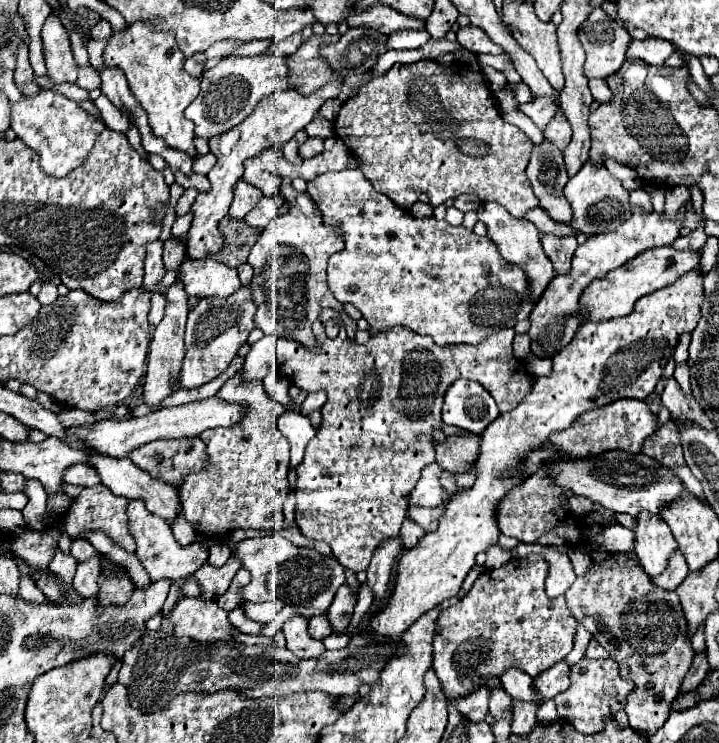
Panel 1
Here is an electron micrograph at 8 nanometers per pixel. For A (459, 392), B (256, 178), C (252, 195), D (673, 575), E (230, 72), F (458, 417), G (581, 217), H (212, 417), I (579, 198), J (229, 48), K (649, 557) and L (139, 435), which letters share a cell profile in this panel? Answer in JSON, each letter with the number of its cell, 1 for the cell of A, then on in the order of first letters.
{"A":1,"B":2,"C":3,"D":4,"E":5,"F":1,"G":6,"H":7,"I":6,"J":8,"K":9,"L":7}

